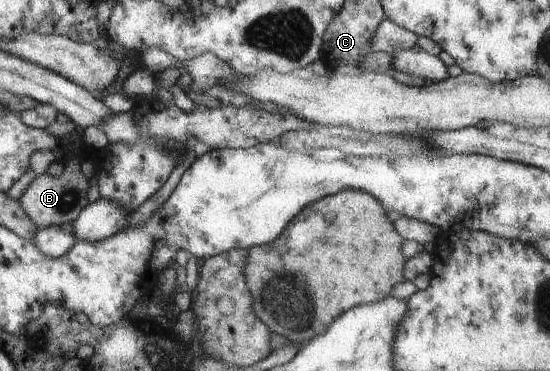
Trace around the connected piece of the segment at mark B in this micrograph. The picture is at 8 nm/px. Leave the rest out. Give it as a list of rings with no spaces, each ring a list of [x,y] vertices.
[[[71,157],[63,163],[62,171],[59,176],[49,176],[47,172],[36,175],[27,185],[18,202],[22,205],[24,212],[37,225],[38,229],[56,225],[69,224],[81,213],[88,205],[87,189],[89,180],[80,168],[81,157]]]

